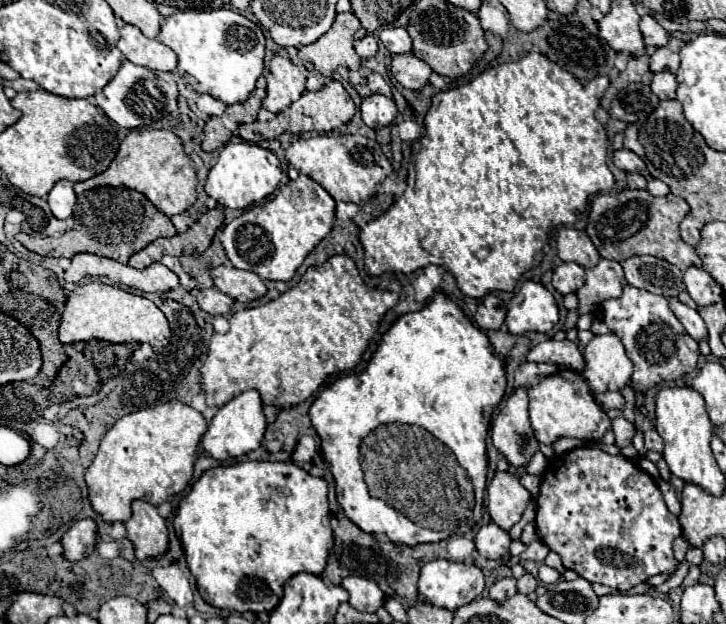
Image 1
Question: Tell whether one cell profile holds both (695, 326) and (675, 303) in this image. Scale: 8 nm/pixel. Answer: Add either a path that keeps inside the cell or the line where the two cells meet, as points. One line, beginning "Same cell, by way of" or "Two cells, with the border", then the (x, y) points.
Same cell, by way of (698, 323)

